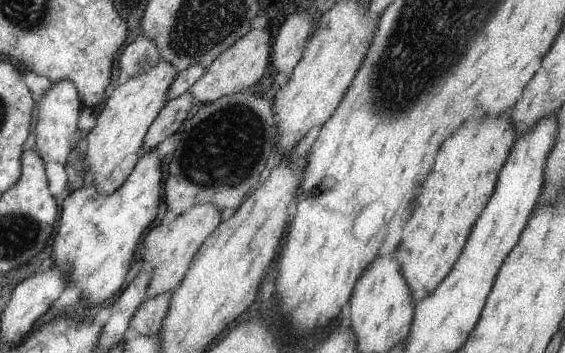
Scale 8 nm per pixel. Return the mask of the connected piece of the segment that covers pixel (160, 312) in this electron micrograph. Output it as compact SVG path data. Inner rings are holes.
M161 293L152 299L146 298L129 321L131 329L146 337L157 337L169 308L171 293Z

